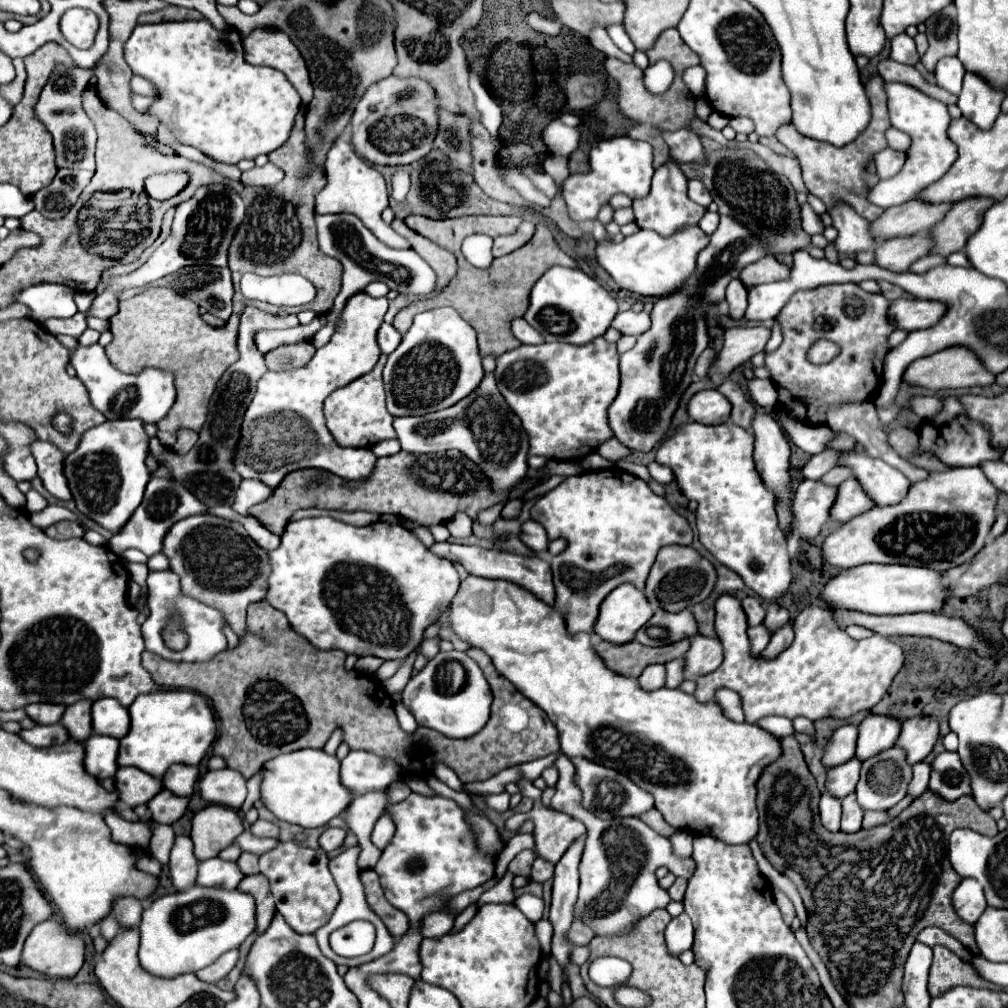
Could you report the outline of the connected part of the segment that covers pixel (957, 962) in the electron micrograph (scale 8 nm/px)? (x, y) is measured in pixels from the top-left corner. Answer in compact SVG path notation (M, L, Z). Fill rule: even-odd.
M934 946L934 958L932 958L930 980L928 980L928 994L932 998L936 998L956 986L996 990L994 984L982 980L974 972L974 968L968 962L960 960L952 950L948 950L944 946Z

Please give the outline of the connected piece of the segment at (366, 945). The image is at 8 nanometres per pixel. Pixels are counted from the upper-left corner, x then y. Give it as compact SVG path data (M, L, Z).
M366 920L350 922L334 932L334 952L340 956L368 954L374 944L374 926Z

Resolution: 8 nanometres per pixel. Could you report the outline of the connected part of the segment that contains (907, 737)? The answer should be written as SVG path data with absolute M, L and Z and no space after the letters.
M916 716L902 724L896 746L906 752L906 762L916 764L924 760L938 740L938 722L930 716Z

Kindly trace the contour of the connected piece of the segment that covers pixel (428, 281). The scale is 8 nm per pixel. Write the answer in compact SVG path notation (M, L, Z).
M316 214L318 248L326 256L342 262L342 286L366 288L372 280L384 282L388 288L410 294L430 294L436 284L436 274L414 250L386 248L354 214Z

